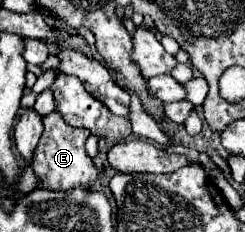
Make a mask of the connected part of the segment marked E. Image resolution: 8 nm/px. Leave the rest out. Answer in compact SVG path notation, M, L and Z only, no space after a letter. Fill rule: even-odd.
M52 112L42 118L44 120L44 134L36 148L36 158L32 160L32 170L40 178L40 186L48 190L72 190L76 186L88 188L96 180L96 166L92 158L88 158L84 150L84 142L90 136L88 130L72 128L60 118L60 114Z

